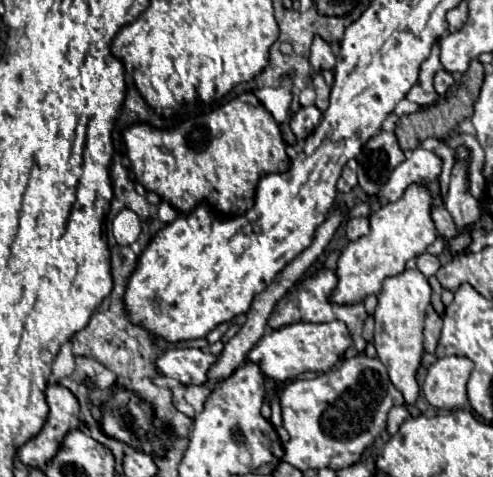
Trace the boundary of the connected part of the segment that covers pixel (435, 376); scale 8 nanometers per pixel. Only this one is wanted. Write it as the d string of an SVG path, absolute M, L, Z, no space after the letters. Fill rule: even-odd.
M445 356L427 368L423 394L433 408L463 408L467 404L467 380L473 362L465 356Z

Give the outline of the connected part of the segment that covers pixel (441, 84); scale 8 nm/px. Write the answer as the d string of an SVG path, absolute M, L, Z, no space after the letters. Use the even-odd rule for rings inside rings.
M447 70L437 72L437 76L435 76L435 92L437 94L445 94L449 90L449 86L453 86L453 84L455 84L455 78L451 72L447 72Z

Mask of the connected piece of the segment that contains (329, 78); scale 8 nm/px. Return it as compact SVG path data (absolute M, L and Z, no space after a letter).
M332 71L313 74L313 84L315 84L315 94L317 94L315 106L317 106L321 112L325 112L325 108L329 106L329 92L331 92L333 81L334 75Z

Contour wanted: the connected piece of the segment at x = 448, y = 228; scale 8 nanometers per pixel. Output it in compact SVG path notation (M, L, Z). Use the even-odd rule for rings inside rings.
M433 206L431 208L431 218L435 222L435 228L437 232L449 240L449 236L453 236L453 232L457 232L455 224L453 224L453 218L449 216L449 212L445 210L445 206Z

